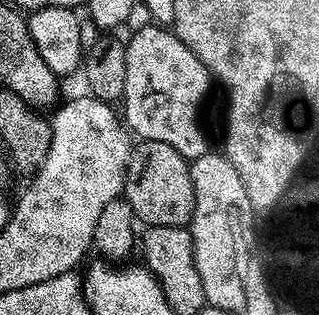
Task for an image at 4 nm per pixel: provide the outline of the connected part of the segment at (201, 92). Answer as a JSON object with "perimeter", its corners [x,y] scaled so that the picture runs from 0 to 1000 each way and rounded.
{"perimeter":[[[455,70],[417,117],[401,117],[392,168],[398,260],[386,381],[401,416],[445,448],[542,463],[592,514],[658,479],[655,419],[643,410],[643,368],[630,352],[655,317],[661,244],[636,197],[624,197],[552,102],[480,70]]]}

